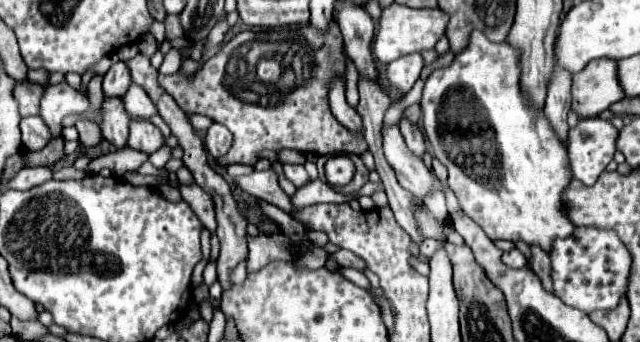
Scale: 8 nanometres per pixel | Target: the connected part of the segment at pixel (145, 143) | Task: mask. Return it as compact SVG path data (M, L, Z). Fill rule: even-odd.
M132 120L130 122L130 136L128 146L140 152L156 152L164 144L160 130L148 120Z

